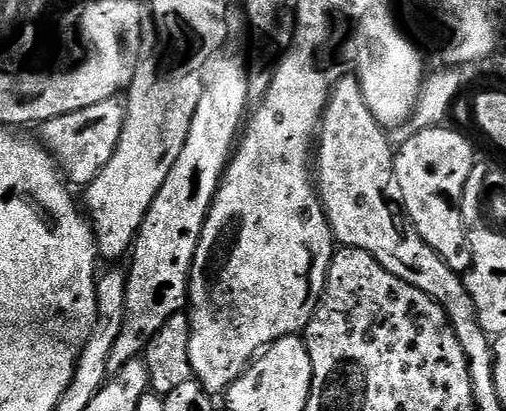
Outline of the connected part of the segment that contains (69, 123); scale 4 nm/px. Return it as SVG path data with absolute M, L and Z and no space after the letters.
M113 96L104 102L96 102L96 106L56 116L41 125L41 143L60 165L71 185L91 184L96 174L100 174L100 170L112 162L112 154L126 125L126 104L120 101L118 96Z

